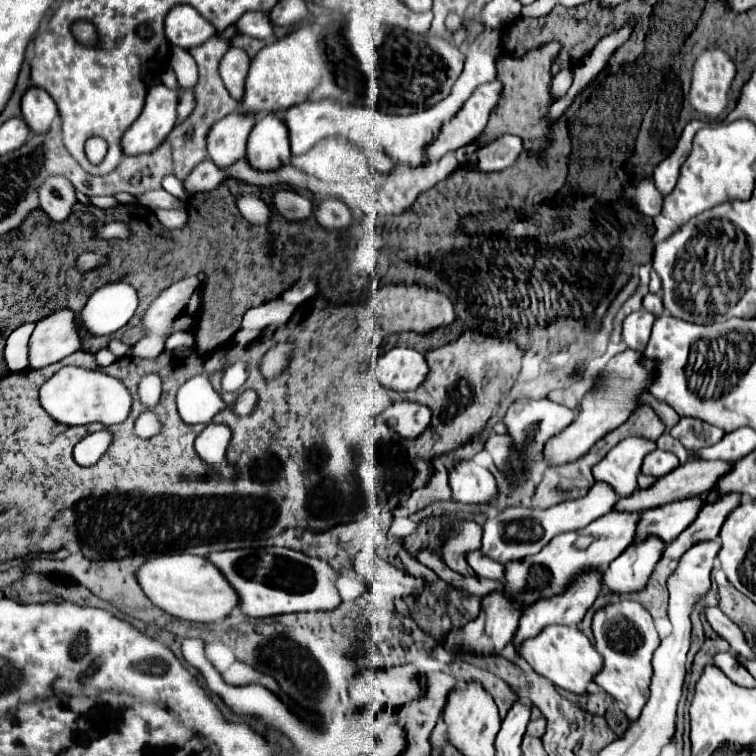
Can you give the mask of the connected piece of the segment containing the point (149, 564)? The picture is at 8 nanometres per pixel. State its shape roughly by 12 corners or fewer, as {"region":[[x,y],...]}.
{"region":[[163,554],[137,570],[175,618],[225,618],[239,598],[203,556]]}

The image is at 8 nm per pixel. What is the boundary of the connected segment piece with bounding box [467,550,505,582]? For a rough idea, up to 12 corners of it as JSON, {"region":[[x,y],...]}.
{"region":[[481,550],[467,554],[467,564],[481,578],[503,580],[505,566]]}

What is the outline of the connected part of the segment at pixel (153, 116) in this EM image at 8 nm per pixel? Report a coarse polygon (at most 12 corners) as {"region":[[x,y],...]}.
{"region":[[149,88],[123,134],[125,154],[153,152],[177,122],[179,90]]}

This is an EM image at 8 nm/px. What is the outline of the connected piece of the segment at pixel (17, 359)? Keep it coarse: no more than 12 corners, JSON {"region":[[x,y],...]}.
{"region":[[23,324],[7,338],[11,372],[29,368],[27,344],[35,324]]}

